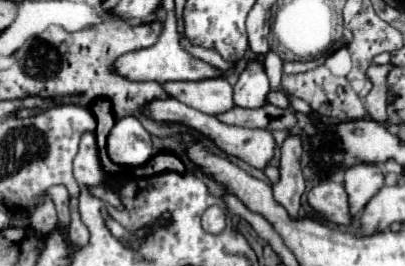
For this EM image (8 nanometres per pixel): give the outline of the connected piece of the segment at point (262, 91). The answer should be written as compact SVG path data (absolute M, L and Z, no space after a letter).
M249 61L239 81L235 83L235 103L237 107L261 107L265 105L265 95L269 93L269 81L265 75L265 67L259 61Z

